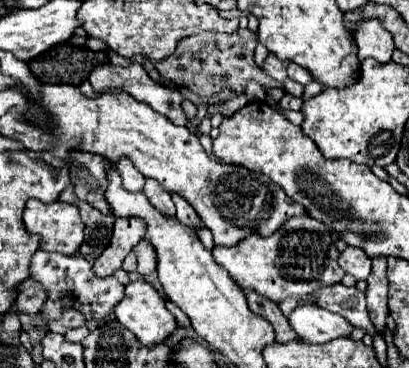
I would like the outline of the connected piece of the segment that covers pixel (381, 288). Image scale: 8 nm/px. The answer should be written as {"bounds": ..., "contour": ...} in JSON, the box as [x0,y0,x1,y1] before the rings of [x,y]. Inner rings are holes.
{"bounds":[367,258,387,334],"contour":[[[373,258],[373,270],[367,278],[367,310],[377,334],[385,332],[387,326],[387,260]]]}

